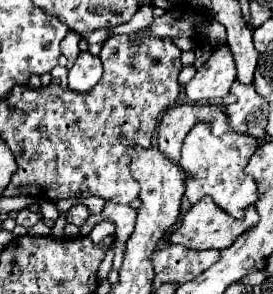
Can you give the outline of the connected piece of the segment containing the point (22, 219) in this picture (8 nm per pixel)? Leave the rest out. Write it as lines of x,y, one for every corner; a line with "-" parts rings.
21,210
21,212
17,214
17,224
25,226
25,228
31,228
31,226
37,224
39,220
41,220
41,216
35,214
35,212
31,212
31,210

